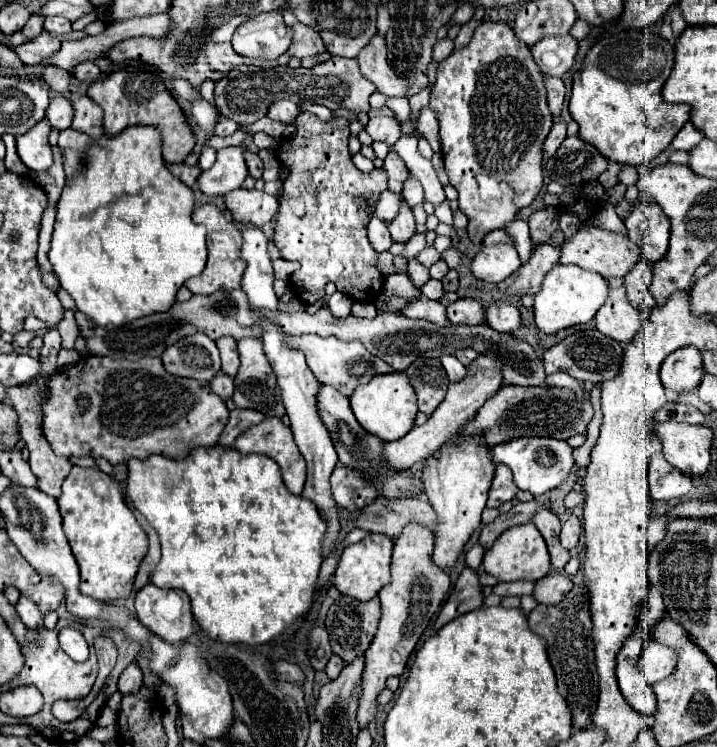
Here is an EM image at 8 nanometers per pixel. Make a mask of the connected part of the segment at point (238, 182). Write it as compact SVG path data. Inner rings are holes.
M232 146L222 148L216 152L216 162L212 168L204 170L198 178L198 188L202 194L216 198L224 196L230 190L236 190L242 186L242 182L248 176L248 168L244 162L244 148Z

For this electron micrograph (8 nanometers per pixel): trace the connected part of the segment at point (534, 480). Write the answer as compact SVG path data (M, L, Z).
M522 438L522 440L510 440L510 444L498 444L498 448L492 448L494 460L498 464L506 464L514 472L514 482L520 490L526 490L534 494L534 498L558 488L564 484L566 476L570 474L574 466L572 448L564 440L554 438Z

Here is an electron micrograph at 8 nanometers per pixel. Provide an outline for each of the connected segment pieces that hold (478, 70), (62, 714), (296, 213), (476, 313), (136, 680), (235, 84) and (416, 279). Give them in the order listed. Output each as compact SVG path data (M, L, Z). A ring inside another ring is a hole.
M482 22L476 30L474 30L474 36L470 40L470 44L462 50L456 50L452 52L444 62L440 62L438 66L438 72L436 72L436 84L434 84L434 90L430 94L430 110L436 114L438 118L438 124L440 124L440 140L442 140L442 156L444 156L444 168L446 168L446 174L448 174L448 180L450 184L456 188L458 192L458 206L460 210L468 216L468 226L466 226L466 232L468 232L468 238L474 242L474 244L480 244L484 240L484 236L492 230L498 230L498 228L504 228L506 224L510 224L516 214L530 206L532 200L536 198L536 194L540 192L542 188L542 144L552 128L552 112L548 108L548 102L546 102L546 90L544 90L544 76L538 68L538 64L534 62L532 54L530 54L530 48L526 44L522 44L516 34L512 32L512 28L508 24L502 24L502 22Z
M58 700L58 704L52 706L54 716L56 716L58 720L62 720L62 722L76 720L84 710L86 710L84 700Z
M302 112L294 124L296 136L280 140L276 150L276 158L290 174L274 228L274 244L280 256L300 264L300 270L290 276L290 284L296 288L294 294L302 302L314 304L324 298L326 282L334 282L352 300L374 302L382 290L384 276L374 266L378 254L370 246L366 224L374 214L378 196L388 190L388 174L384 168L364 174L352 164L346 118L324 122L310 112Z
M458 298L446 308L446 316L452 324L482 324L484 312L480 302L474 298Z
M132 662L130 666L124 668L122 676L120 676L120 692L122 694L130 694L130 692L138 692L138 688L142 686L142 670L136 662Z
M332 56L330 60L316 64L314 68L290 68L290 66L276 66L276 68L258 68L258 66L242 66L242 68L234 68L230 70L220 82L216 82L216 106L220 110L222 116L234 120L240 126L248 126L254 124L256 120L266 116L268 106L274 100L294 100L298 102L314 102L314 104L322 104L330 110L338 110L338 108L348 108L352 112L356 112L360 124L368 122L368 110L370 110L370 96L376 92L374 84L370 84L370 80L366 80L366 76L362 76L360 68L358 68L358 60L356 58L338 58Z
M416 258L408 262L408 274L410 274L410 280L412 280L412 284L416 288L422 288L428 282L428 278L430 278L428 268L424 268Z

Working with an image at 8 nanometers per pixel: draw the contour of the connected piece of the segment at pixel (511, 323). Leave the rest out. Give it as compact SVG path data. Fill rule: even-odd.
M498 302L488 306L486 320L488 320L488 326L498 332L514 332L520 326L520 312L512 304Z

